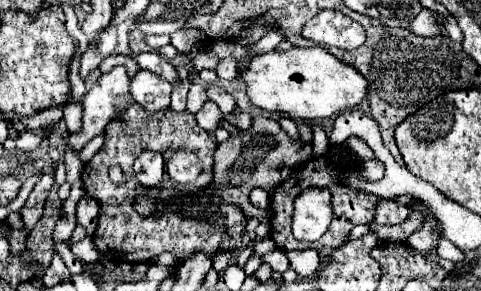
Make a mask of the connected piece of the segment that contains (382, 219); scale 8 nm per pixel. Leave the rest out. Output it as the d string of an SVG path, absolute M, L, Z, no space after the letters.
M380 198L380 204L376 204L376 222L378 224L400 224L412 214L412 206L402 206L394 200Z

